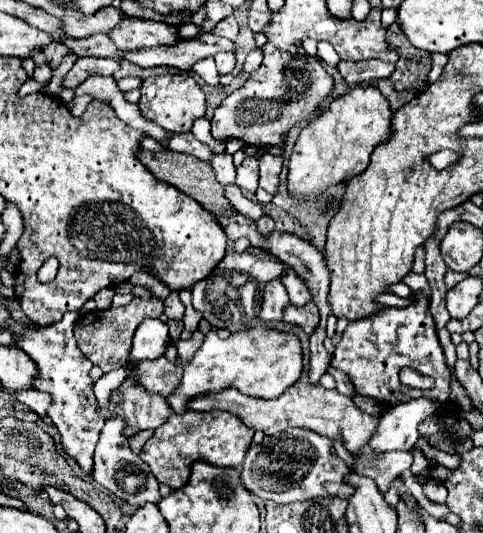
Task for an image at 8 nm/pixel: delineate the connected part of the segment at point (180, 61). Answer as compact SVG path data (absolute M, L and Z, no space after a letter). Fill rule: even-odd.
M199 34L191 40L183 40L183 44L173 46L159 46L151 48L147 52L121 52L125 60L131 60L137 66L151 68L151 66L173 66L179 70L189 72L193 64L199 60L205 60L209 56L215 56L219 52L235 52L235 44L227 38L215 36L215 34Z

